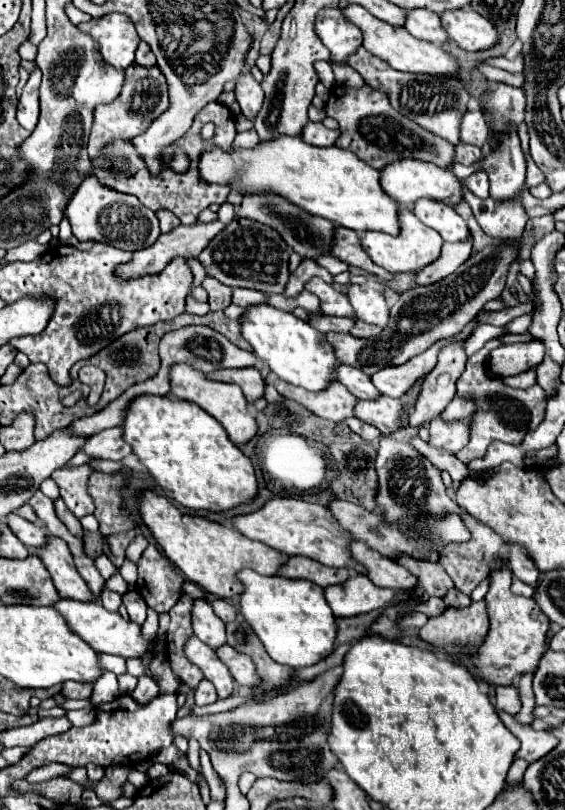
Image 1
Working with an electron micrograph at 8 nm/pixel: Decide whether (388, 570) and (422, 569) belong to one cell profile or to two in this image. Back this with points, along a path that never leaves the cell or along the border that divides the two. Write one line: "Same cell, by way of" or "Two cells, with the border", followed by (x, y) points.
Two cells, with the border (396, 560), (398, 561), (398, 564), (401, 564), (402, 566), (404, 566), (404, 568), (407, 568), (416, 577), (417, 584), (413, 587), (412, 590)

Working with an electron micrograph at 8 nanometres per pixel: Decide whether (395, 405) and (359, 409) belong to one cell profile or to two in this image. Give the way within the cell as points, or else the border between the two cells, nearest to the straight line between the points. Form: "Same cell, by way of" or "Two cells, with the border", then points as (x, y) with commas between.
Same cell, by way of (386, 411), (373, 408)

